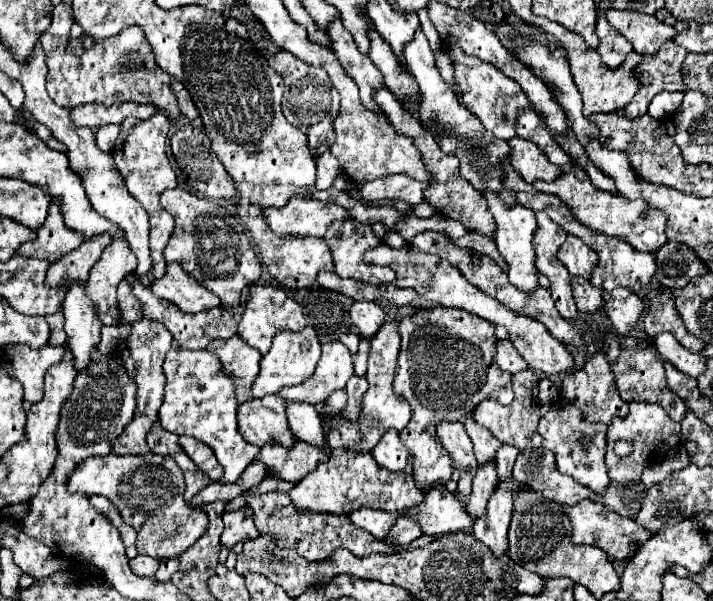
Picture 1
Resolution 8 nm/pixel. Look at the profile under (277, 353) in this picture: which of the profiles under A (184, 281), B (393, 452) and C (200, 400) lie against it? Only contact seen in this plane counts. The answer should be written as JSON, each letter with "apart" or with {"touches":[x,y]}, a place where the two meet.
{"A":"apart","B":"apart","C":"apart"}

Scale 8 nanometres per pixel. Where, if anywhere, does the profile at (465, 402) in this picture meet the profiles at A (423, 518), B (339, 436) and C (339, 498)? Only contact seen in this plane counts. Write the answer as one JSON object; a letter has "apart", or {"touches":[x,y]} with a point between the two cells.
{"A":{"touches":[434,487]},"B":{"touches":[395,371]},"C":{"touches":[415,483]}}

